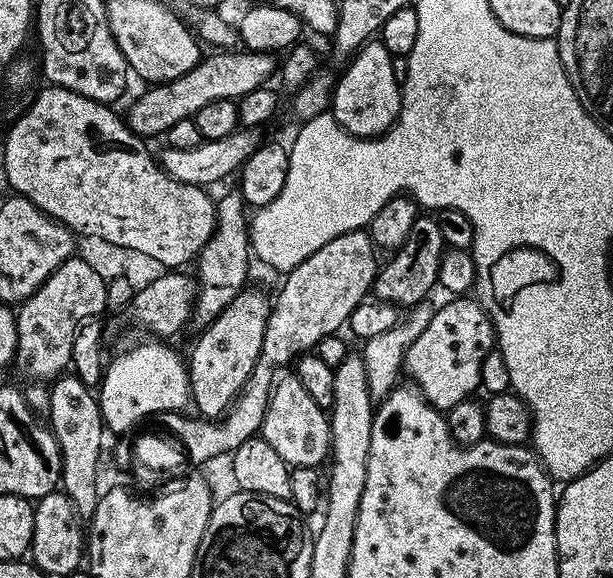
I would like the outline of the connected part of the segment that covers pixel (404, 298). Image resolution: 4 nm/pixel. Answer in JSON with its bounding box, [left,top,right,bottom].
[372,215,446,309]

